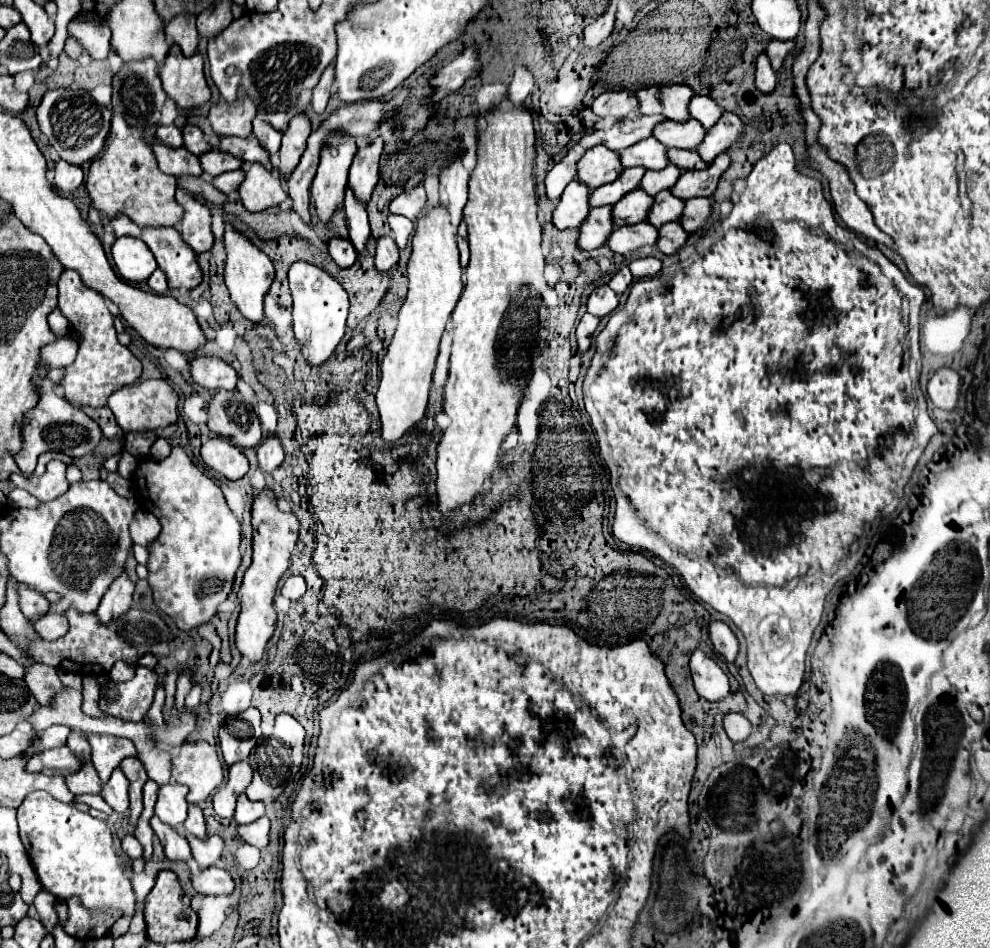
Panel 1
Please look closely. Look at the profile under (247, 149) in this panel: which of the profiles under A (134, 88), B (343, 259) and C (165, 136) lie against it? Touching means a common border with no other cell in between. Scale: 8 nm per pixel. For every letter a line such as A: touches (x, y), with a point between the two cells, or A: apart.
A: apart
B: apart
C: apart

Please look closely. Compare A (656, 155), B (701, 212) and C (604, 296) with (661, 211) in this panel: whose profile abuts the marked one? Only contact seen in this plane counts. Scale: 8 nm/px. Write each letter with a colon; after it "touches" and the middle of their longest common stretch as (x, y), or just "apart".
A: apart
B: touches (682, 211)
C: apart

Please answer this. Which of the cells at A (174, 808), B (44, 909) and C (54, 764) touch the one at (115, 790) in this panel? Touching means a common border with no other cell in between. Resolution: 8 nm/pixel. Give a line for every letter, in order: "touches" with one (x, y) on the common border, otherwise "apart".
A: apart
B: apart
C: apart

